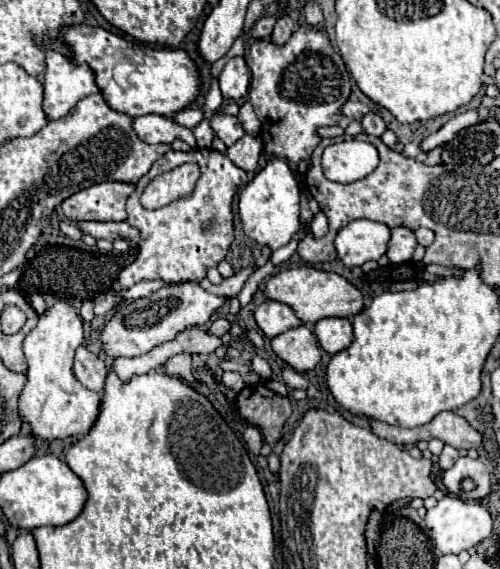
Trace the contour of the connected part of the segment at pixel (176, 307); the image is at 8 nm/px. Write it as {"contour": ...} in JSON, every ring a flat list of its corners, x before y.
{"contour":[[192,281,180,283,176,287,162,287,150,297,142,297,114,311,114,315,100,329,102,351,110,357,136,357,148,353,156,345,172,341,176,333,194,325,204,325,210,319,210,315,218,307,222,307,224,301,226,297,212,295]]}

